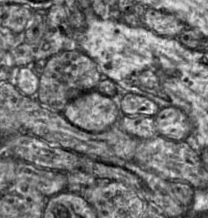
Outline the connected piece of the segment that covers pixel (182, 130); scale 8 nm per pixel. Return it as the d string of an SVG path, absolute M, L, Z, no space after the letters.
M160 108L154 119L158 135L177 142L191 140L192 123L180 108Z

